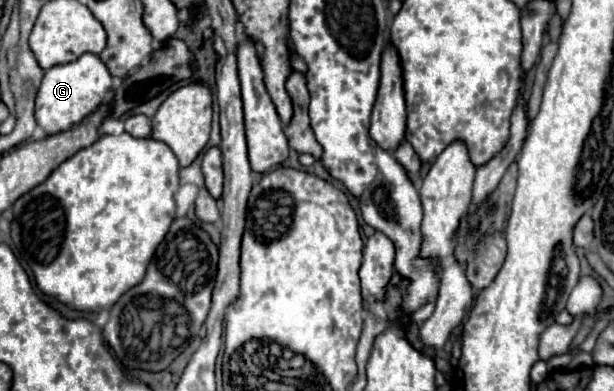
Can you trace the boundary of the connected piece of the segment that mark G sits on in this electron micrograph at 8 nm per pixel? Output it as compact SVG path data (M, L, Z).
M82 54L78 60L52 66L46 70L42 86L36 96L36 122L46 134L56 134L78 124L92 114L108 96L112 88L112 74L96 54Z

